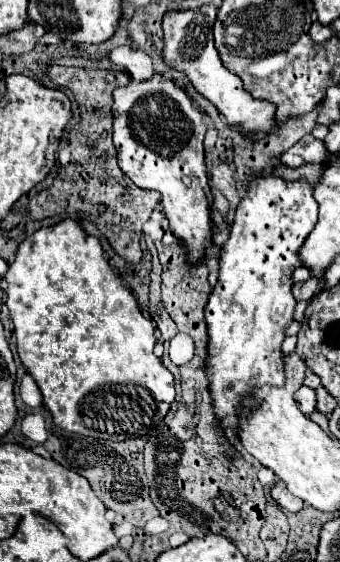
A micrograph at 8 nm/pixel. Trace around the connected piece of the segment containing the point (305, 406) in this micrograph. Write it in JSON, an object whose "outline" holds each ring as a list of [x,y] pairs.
{"outline":[[[301,386],[297,392],[295,392],[295,400],[297,400],[297,406],[303,414],[311,414],[315,412],[315,390],[307,388],[307,386]]]}

